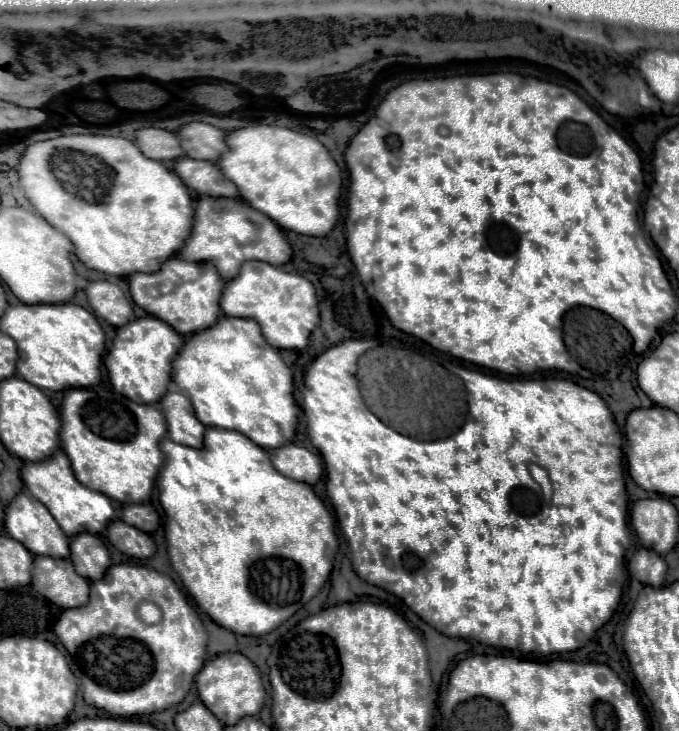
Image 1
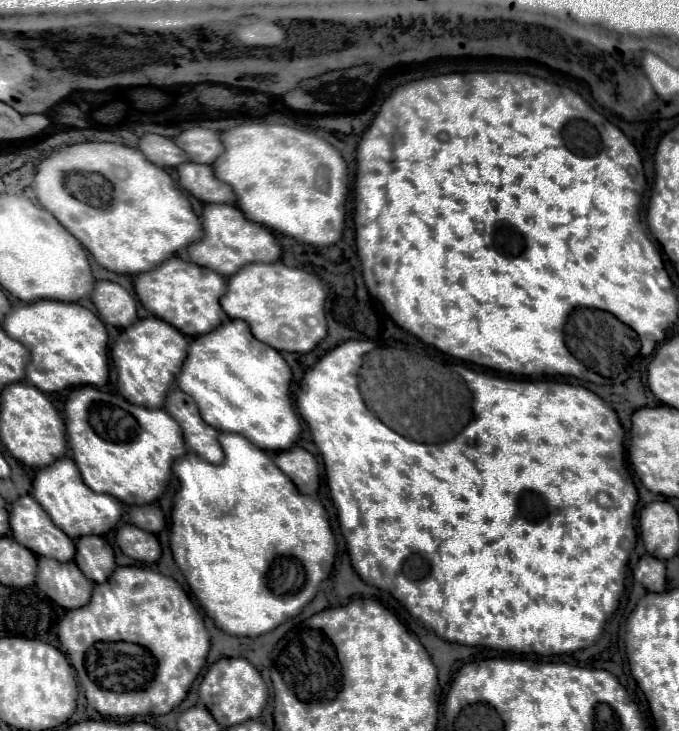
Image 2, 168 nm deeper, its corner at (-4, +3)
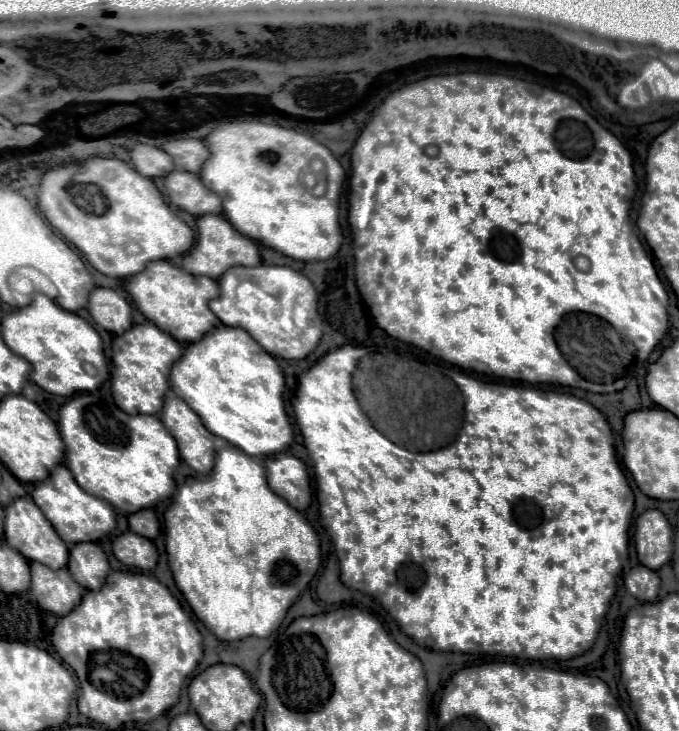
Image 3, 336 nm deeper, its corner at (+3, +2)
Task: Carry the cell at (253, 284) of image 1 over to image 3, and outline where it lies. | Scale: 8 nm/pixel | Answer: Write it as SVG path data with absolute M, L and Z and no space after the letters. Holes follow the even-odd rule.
M233 266L219 278L219 290L219 298L209 302L213 314L225 326L247 330L271 356L301 360L315 350L323 336L315 286L307 276L287 266Z

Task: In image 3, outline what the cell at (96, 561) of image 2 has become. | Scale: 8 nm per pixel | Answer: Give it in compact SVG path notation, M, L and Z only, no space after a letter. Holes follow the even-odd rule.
M83 542L75 544L69 550L69 564L67 564L71 576L75 582L79 582L83 588L89 588L97 592L107 574L109 574L109 562L99 544L93 542Z

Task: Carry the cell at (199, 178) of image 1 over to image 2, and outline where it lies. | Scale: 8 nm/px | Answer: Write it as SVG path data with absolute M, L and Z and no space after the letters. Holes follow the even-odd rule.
M182 163L178 167L178 175L180 175L180 187L184 191L190 191L204 203L234 203L236 199L232 187L216 179L210 165Z

